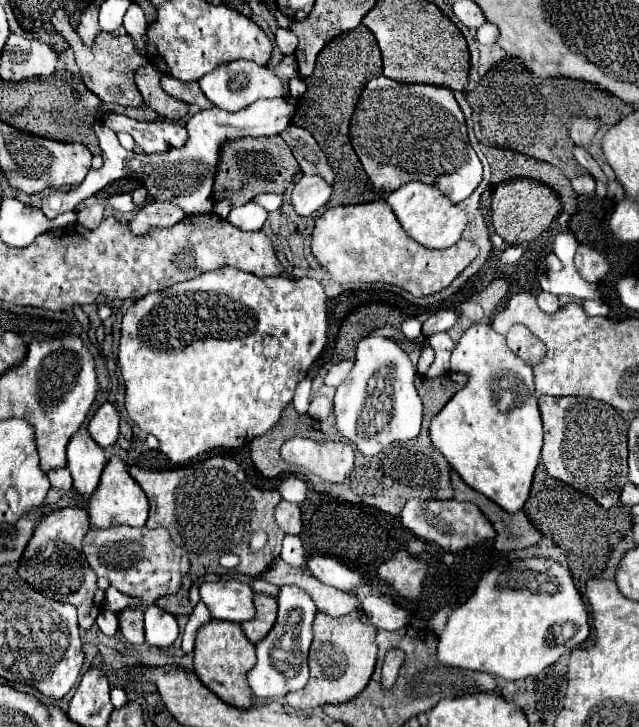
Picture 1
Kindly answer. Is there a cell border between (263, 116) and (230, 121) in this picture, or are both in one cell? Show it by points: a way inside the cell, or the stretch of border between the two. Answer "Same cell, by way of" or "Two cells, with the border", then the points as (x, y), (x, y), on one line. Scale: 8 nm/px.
Same cell, by way of (247, 118)

